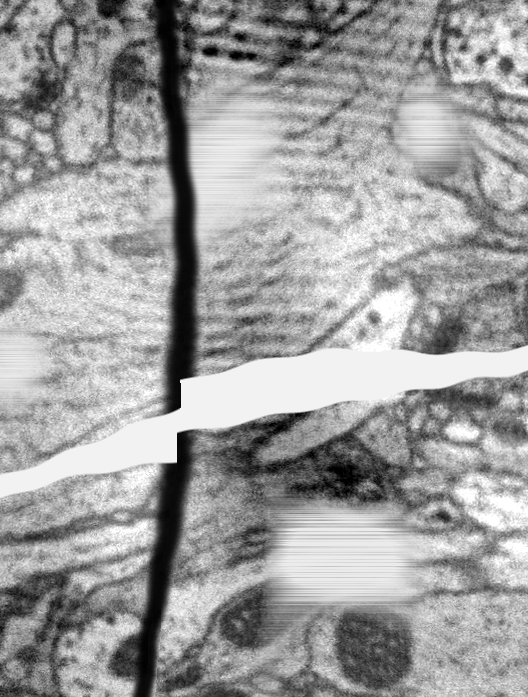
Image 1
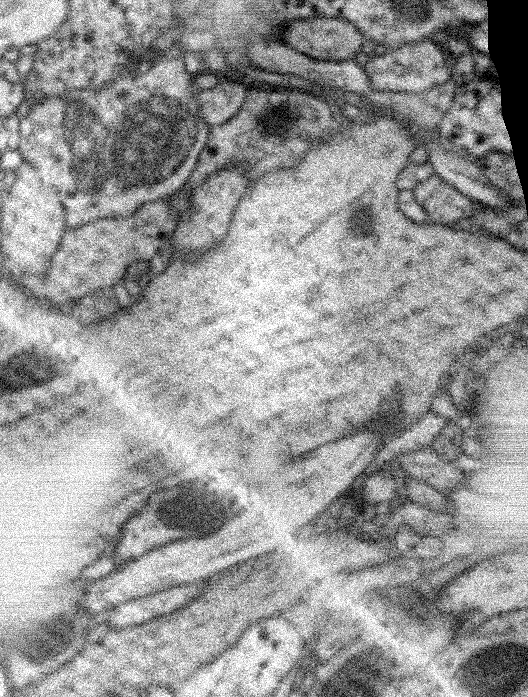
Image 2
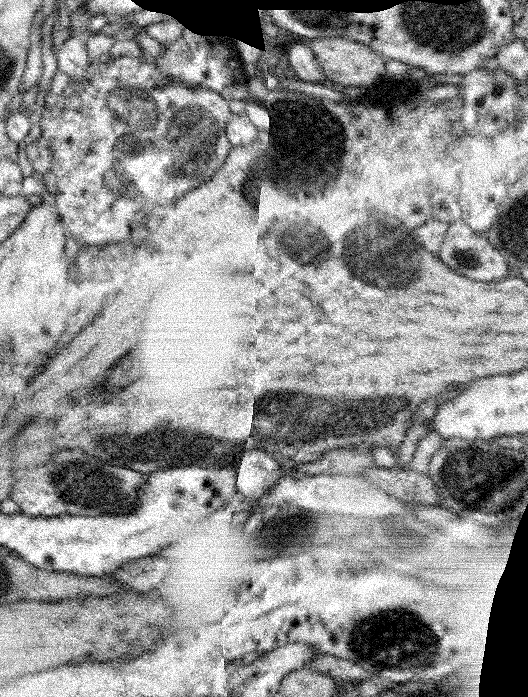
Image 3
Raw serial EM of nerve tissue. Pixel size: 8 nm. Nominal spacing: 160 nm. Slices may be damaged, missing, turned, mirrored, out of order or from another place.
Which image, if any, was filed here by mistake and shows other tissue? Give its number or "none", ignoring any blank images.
none

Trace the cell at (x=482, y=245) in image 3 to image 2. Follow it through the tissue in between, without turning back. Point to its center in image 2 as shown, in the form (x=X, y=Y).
(x=443, y=205)

